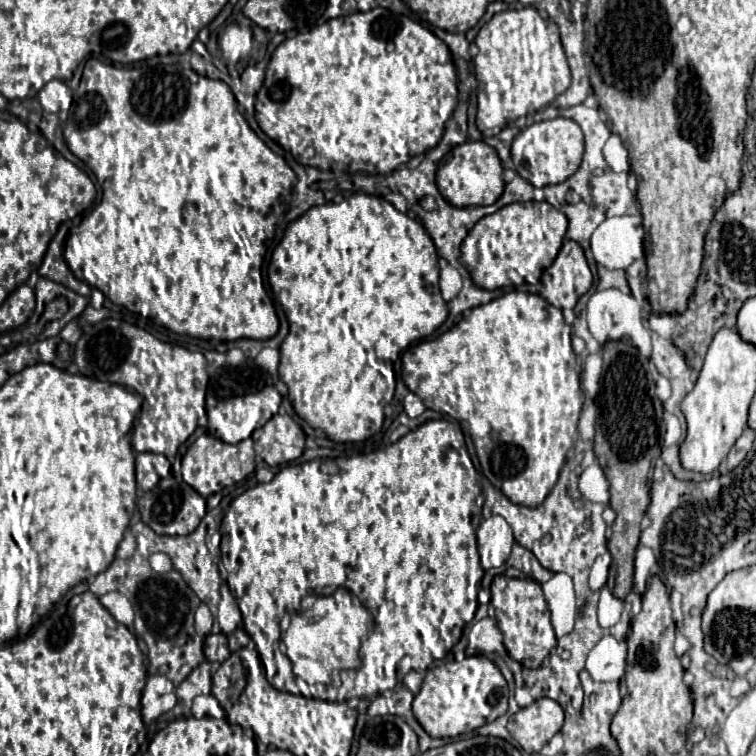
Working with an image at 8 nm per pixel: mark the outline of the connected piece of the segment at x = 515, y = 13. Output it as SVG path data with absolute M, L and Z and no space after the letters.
M533 6L497 12L479 30L475 44L479 48L473 58L475 78L479 82L477 128L483 136L497 136L519 116L527 116L551 104L571 84L571 70L567 70L559 28Z

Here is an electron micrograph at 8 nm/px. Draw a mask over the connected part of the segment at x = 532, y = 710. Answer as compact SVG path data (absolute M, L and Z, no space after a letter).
M539 698L509 718L507 730L525 752L541 748L561 730L563 708L551 698Z

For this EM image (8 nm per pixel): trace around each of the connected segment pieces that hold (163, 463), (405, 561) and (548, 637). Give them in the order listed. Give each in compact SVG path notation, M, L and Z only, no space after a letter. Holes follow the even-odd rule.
M144 452L137 454L135 476L137 488L141 492L151 490L159 480L171 473L171 464L162 454Z
M444 419L429 420L425 424L421 424L419 428L411 430L409 434L405 434L395 444L389 444L383 450L375 450L375 452L359 454L359 456L337 458L335 466L337 466L335 472L327 472L325 470L325 460L311 460L311 462L303 462L303 464L291 464L291 466L281 468L271 482L257 484L257 486L249 488L247 492L243 492L237 500L233 500L222 518L220 526L220 550L223 553L221 554L221 563L227 570L225 572L227 586L231 590L231 594L235 596L237 603L239 602L243 627L256 644L267 680L278 690L277 682L279 680L275 680L275 676L277 676L275 652L277 650L282 652L279 644L281 640L280 622L283 616L287 612L301 612L301 598L307 596L309 590L311 592L319 590L325 596L335 588L345 588L345 590L353 592L353 596L359 598L361 604L373 614L373 632L369 634L369 638L365 640L365 644L359 650L361 666L355 668L355 670L347 670L347 672L343 670L341 672L341 686L337 690L337 695L331 693L334 689L327 689L327 686L322 682L319 684L314 682L314 664L296 663L292 668L293 663L291 662L291 672L293 671L293 674L298 677L300 694L297 695L321 700L345 700L345 684L351 682L349 688L351 688L353 696L357 696L357 698L375 698L377 694L383 694L383 692L393 690L397 686L396 670L398 670L399 679L401 679L411 670L426 670L429 666L432 666L435 660L444 658L451 650L451 646L461 638L466 621L474 618L476 607L478 607L477 591L480 590L480 584L478 583L481 583L485 573L480 564L474 526L477 526L475 522L481 522L481 519L478 518L482 516L484 498L479 485L479 473L474 467L472 457L465 446L462 432L457 429L456 425ZM345 674L349 674L351 680L345 680Z
M499 574L491 584L491 604L495 608L495 620L503 632L503 644L509 656L527 668L539 668L543 658L547 658L551 648L557 644L541 584L531 578L507 578Z

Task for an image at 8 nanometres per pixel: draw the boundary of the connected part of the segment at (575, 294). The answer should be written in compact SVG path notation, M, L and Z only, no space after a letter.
M573 240L563 242L557 258L549 268L543 270L541 278L540 295L551 306L557 306L561 310L573 310L579 296L583 296L593 284L583 248Z

